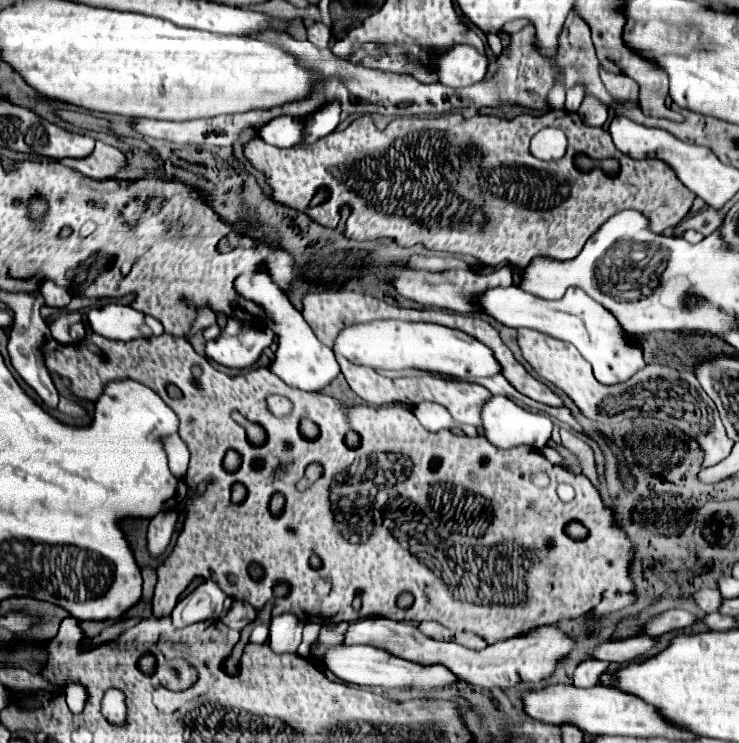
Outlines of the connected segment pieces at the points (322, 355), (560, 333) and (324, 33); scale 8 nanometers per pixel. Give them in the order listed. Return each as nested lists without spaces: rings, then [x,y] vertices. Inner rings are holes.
[[[264,271],[240,275],[240,279],[236,277],[234,287],[236,287],[236,291],[240,291],[242,297],[256,301],[264,309],[266,325],[278,337],[278,349],[276,349],[274,361],[270,363],[268,369],[272,373],[276,373],[286,385],[290,385],[294,389],[304,389],[304,391],[322,391],[340,373],[340,367],[334,359],[332,349],[316,339],[316,335],[308,327],[308,323],[302,319],[300,311],[296,311],[294,305],[288,301],[284,289],[280,289]]]
[[[516,285],[492,287],[486,289],[482,295],[474,295],[472,303],[478,305],[486,317],[492,317],[506,327],[528,327],[572,343],[582,353],[582,357],[590,361],[594,377],[602,385],[624,383],[632,375],[636,375],[636,371],[644,369],[642,349],[630,345],[628,333],[620,331],[616,319],[612,319],[612,315],[608,315],[604,307],[598,307],[598,303],[590,299],[580,287],[568,287],[564,299],[560,301],[544,301],[540,297],[520,291],[520,287]]]
[[[314,23],[308,29],[308,41],[314,43],[318,49],[326,49],[330,45],[330,29],[324,23]]]

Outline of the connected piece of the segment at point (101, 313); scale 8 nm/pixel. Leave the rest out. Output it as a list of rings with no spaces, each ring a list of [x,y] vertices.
[[[108,303],[102,309],[90,309],[88,323],[94,333],[114,341],[132,341],[138,337],[164,333],[160,321],[120,303]]]

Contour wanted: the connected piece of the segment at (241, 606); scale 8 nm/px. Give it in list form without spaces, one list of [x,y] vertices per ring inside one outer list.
[[[234,601],[232,607],[226,611],[224,617],[220,617],[220,621],[236,631],[240,631],[246,623],[250,623],[256,617],[256,611],[246,603],[246,601]]]

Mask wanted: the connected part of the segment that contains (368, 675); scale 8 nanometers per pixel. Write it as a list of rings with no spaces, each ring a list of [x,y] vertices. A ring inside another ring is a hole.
[[[336,643],[328,645],[322,657],[322,663],[326,669],[330,669],[338,679],[346,683],[356,683],[356,685],[376,685],[376,687],[422,687],[422,689],[434,689],[442,685],[450,685],[456,681],[452,673],[446,671],[446,667],[420,667],[416,663],[408,663],[404,659],[398,659],[394,655],[388,655],[386,651],[378,651],[368,645],[346,645],[346,643]]]

